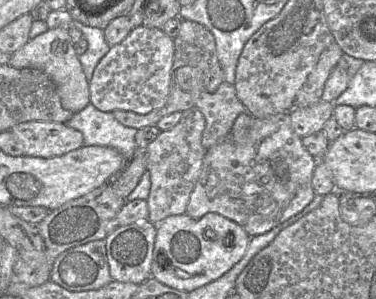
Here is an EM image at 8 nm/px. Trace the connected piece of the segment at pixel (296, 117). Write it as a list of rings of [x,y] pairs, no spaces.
[[[319,100],[306,107],[295,106],[290,112],[293,131],[301,138],[323,130],[327,120],[333,115],[335,104]]]

